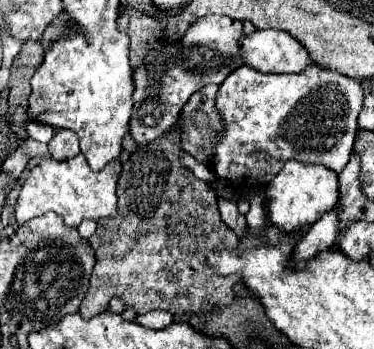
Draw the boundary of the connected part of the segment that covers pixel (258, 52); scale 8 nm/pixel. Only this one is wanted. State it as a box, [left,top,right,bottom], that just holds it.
[241,29,313,73]

